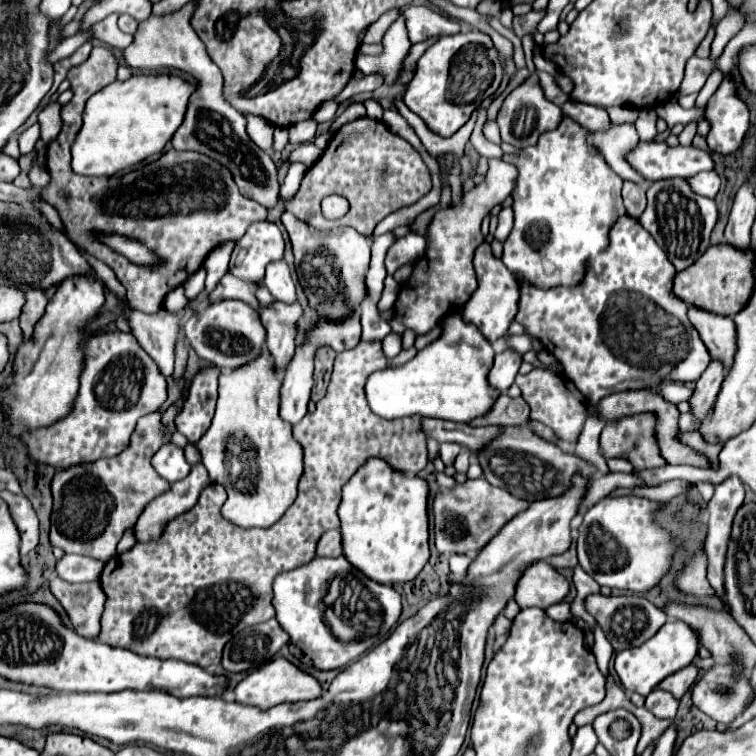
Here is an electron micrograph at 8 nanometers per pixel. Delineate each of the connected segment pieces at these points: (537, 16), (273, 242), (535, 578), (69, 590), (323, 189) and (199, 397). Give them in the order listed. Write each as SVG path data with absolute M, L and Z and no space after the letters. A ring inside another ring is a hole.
M530 10L524 16L514 16L514 32L518 38L522 38L524 34L536 32L538 22L546 16L546 10Z
M268 220L254 222L236 242L230 260L230 272L248 284L260 284L266 266L282 258L284 240L278 226Z
M534 562L520 578L514 600L520 608L548 608L562 602L570 592L568 580L558 574L550 562Z
M62 578L50 580L50 592L64 606L72 628L86 638L98 638L100 614L104 610L104 594L100 582L92 586L70 586Z
M358 118L344 124L326 146L320 160L308 168L300 190L286 202L286 210L298 220L318 228L330 230L338 226L352 226L360 234L372 234L376 224L390 212L418 202L432 188L430 172L420 154L404 138L392 134L384 122L372 118ZM328 194L340 194L348 198L350 210L340 220L326 220L320 210L320 202Z
M216 366L202 368L194 376L188 400L184 402L180 414L176 416L178 432L184 434L190 444L196 444L206 434L206 430L212 422L220 374L222 374L222 370Z

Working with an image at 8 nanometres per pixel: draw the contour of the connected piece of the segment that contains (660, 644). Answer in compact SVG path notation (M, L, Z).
M682 620L666 622L662 630L642 646L620 650L614 660L614 670L626 692L638 692L642 696L648 696L650 690L654 690L668 674L674 674L688 666L698 656L698 648L700 648L698 632L692 626L688 626Z

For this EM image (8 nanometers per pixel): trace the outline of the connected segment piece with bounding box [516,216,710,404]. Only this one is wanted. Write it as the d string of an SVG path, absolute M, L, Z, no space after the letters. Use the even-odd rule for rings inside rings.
M632 216L618 218L610 230L610 246L604 254L588 260L586 278L576 288L552 288L538 290L520 280L520 308L516 322L520 322L528 334L536 336L544 350L552 352L564 366L564 374L576 384L588 402L598 404L600 398L620 390L638 390L656 386L664 378L678 382L694 382L706 370L710 354L692 326L688 326L688 306L678 296L672 296L674 266L654 238Z

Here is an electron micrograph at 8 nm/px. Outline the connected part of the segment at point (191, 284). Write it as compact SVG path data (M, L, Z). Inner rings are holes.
M200 268L200 270L196 272L196 280L190 278L188 284L184 284L184 294L186 294L186 298L196 298L196 296L202 292L202 286L204 286L204 274L206 274L206 270Z

